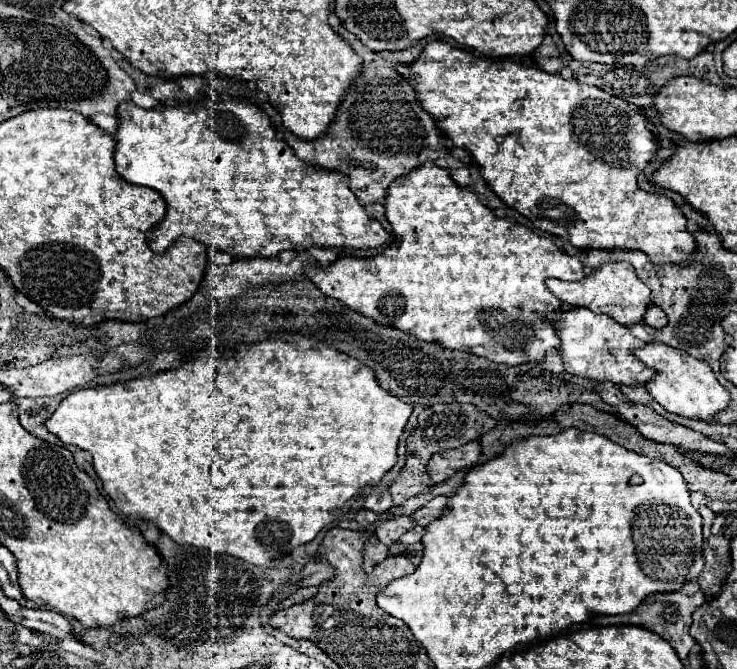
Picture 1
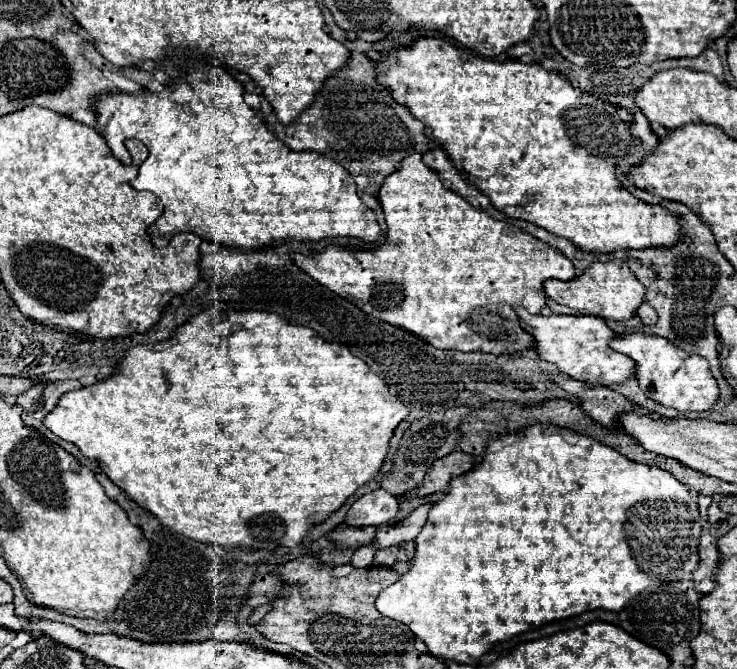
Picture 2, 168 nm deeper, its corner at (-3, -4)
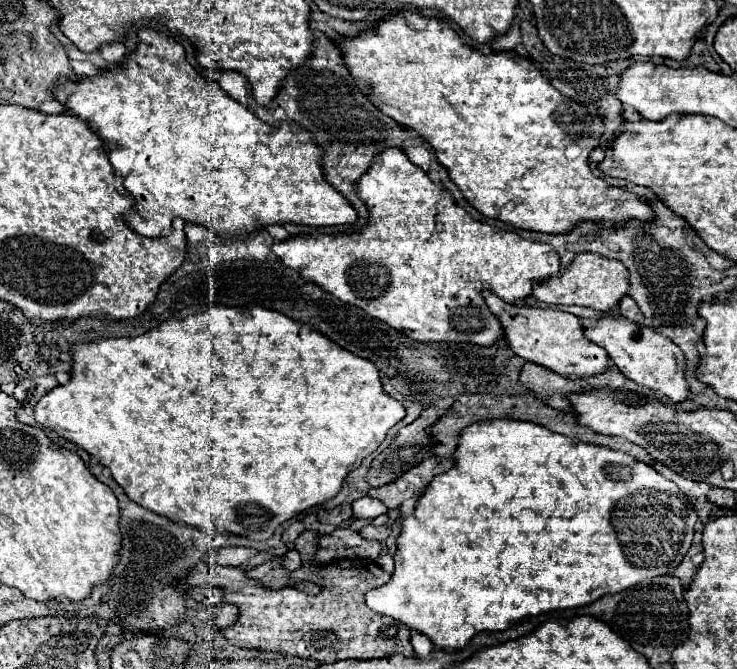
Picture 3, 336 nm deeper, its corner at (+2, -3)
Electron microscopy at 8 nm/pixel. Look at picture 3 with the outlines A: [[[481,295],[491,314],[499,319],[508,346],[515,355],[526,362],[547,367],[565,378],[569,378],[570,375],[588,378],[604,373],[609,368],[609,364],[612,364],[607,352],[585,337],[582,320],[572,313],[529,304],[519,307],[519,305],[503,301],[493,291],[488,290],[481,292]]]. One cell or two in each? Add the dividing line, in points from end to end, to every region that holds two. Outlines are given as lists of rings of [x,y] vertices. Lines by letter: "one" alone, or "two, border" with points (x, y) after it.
A: one

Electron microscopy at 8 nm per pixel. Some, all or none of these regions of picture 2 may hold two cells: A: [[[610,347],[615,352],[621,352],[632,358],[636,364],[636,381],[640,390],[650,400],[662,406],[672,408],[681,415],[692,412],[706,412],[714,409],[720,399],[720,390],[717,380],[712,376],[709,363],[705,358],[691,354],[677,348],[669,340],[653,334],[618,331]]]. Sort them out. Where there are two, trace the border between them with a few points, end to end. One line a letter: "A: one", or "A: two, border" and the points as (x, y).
A: one

